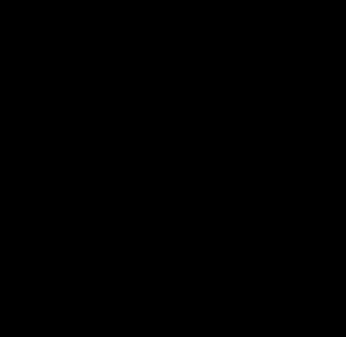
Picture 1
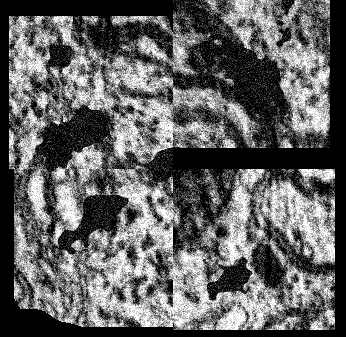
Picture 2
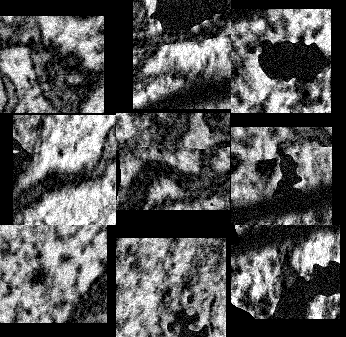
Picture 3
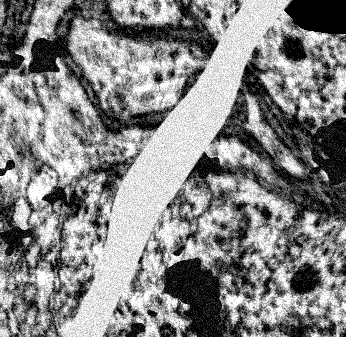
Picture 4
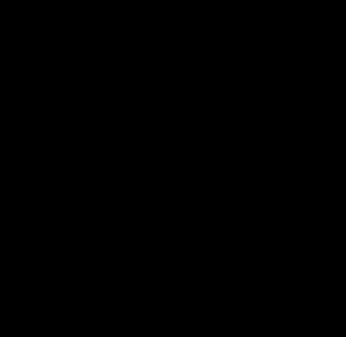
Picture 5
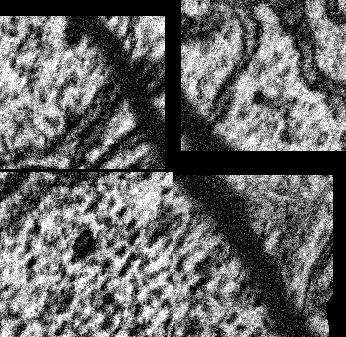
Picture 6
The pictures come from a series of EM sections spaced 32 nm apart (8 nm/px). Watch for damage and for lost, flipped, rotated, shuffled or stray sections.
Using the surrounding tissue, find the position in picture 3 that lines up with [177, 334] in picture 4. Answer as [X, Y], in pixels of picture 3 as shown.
[294, 87]

